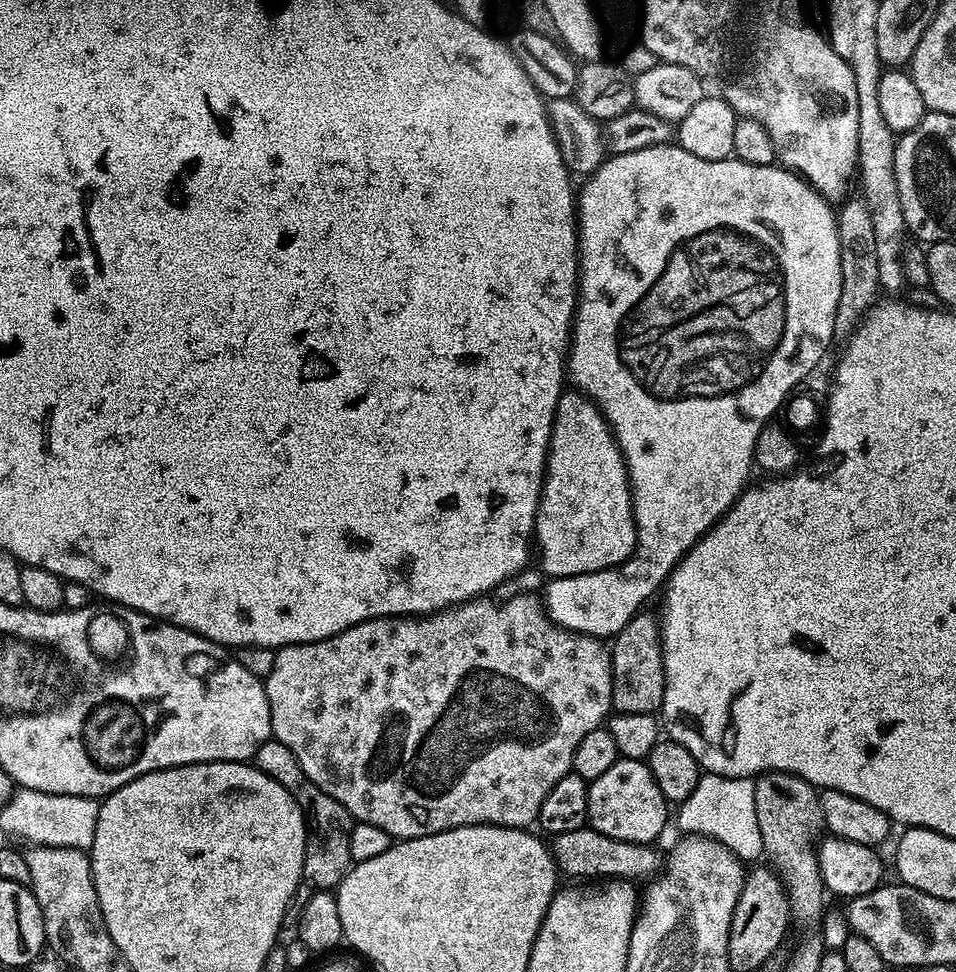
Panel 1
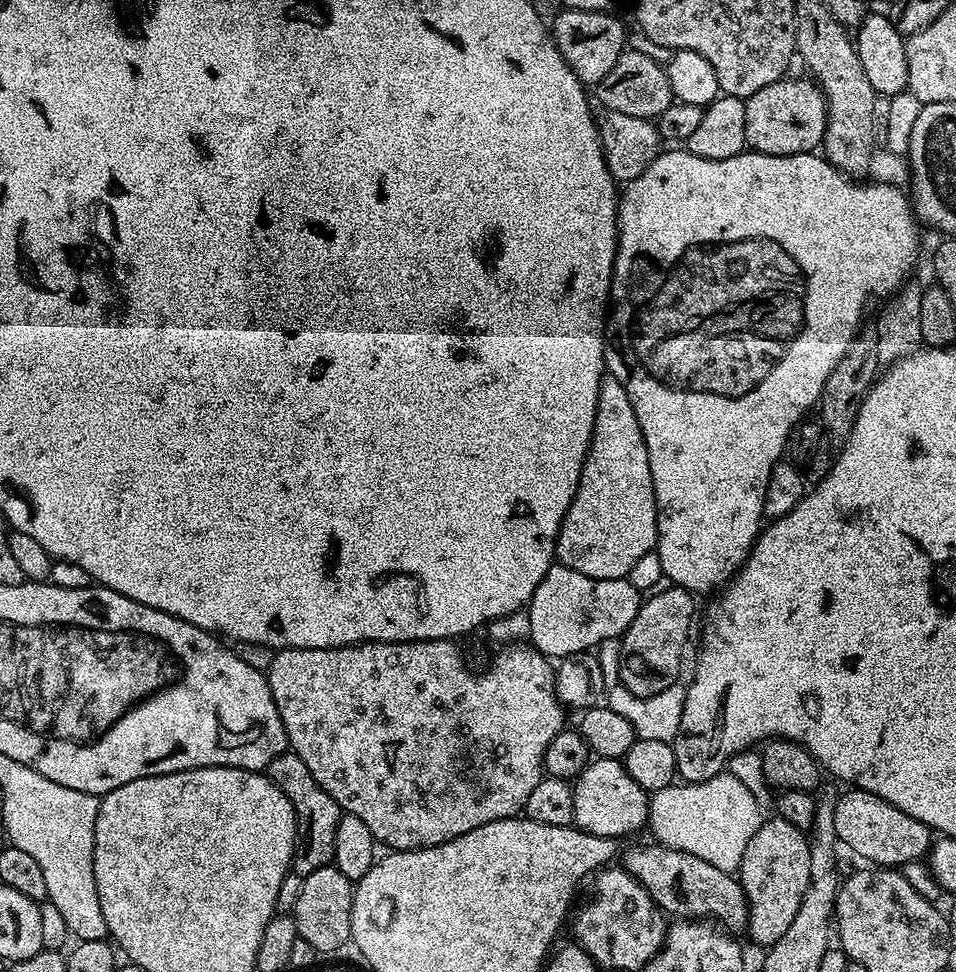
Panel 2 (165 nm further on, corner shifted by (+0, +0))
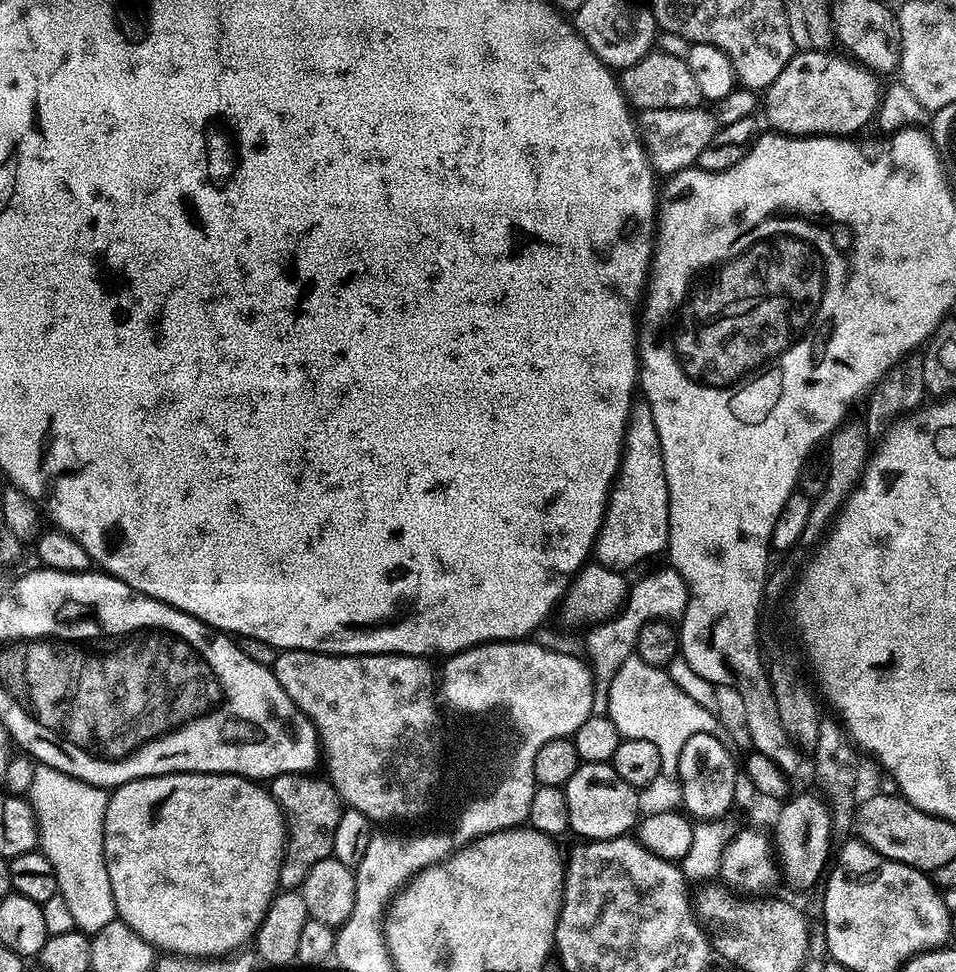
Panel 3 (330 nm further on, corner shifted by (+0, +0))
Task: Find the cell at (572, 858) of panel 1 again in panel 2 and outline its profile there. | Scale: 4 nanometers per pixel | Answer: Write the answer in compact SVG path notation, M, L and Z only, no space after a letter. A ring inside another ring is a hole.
M659 842L651 843L625 851L622 867L650 894L657 908L672 918L711 918L728 930L747 929L748 899L733 873L718 870L718 866L710 866L710 862L694 858L694 854L667 848Z

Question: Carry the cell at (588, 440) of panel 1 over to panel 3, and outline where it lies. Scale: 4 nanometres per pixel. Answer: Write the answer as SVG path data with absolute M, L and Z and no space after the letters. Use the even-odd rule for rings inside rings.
M640 398L632 407L620 470L608 496L604 522L596 536L595 563L624 574L627 573L627 568L632 568L659 552L661 555L668 547L669 522L670 494L666 486L658 426L654 426L654 414L647 400Z

